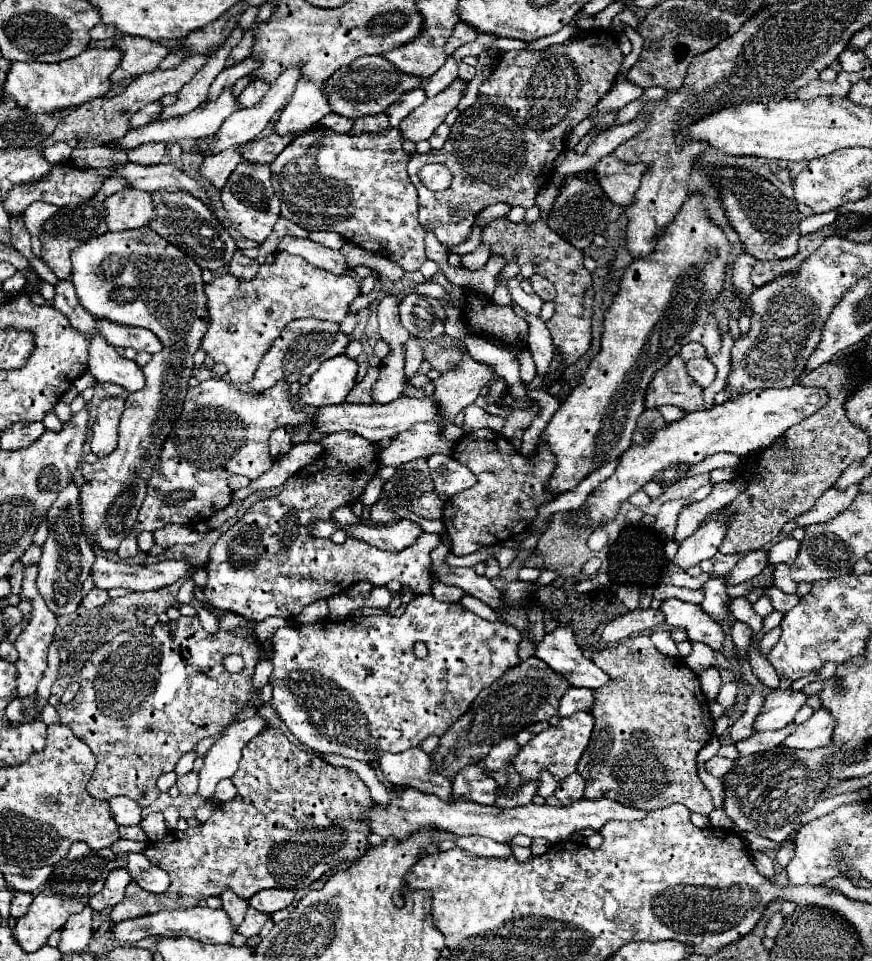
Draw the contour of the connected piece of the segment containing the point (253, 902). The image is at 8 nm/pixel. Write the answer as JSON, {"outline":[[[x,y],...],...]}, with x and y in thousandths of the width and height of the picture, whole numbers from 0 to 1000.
{"outline":[[[300,925],[284,935],[284,942],[300,950],[314,950],[330,944],[335,935],[337,935],[337,927],[333,925]]]}

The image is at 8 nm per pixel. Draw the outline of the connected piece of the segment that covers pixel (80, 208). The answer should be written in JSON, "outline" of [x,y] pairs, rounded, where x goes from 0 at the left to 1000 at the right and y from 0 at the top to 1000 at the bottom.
{"outline":[[[99,209],[94,213],[69,215],[50,232],[50,236],[46,240],[46,251],[48,251],[46,267],[62,282],[62,286],[67,290],[78,290],[80,288],[80,263],[83,263],[83,259],[87,259],[89,255],[99,253],[106,247],[112,247],[112,245],[119,245],[122,242],[122,230],[119,230],[117,222],[119,222],[119,213],[117,211],[112,213],[112,211]]]}

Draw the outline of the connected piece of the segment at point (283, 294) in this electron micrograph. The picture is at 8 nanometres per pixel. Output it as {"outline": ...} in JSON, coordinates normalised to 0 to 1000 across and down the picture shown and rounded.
{"outline":[[[319,261],[312,274],[298,276],[291,290],[273,290],[264,282],[236,294],[241,338],[232,351],[229,363],[261,382],[261,392],[271,401],[280,401],[291,390],[296,376],[310,363],[319,347],[337,332],[360,330],[392,336],[399,317],[413,307],[413,299],[401,286],[383,286],[356,276],[351,270]]]}

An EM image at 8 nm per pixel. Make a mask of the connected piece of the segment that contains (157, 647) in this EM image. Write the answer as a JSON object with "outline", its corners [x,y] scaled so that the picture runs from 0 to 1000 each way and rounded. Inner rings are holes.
{"outline":[[[206,642],[195,650],[179,648],[174,655],[161,650],[140,657],[131,663],[131,667],[115,671],[92,696],[92,719],[87,725],[76,734],[67,734],[69,752],[80,757],[83,763],[94,769],[112,790],[99,819],[101,825],[119,834],[133,827],[144,827],[163,840],[172,838],[183,827],[179,825],[181,809],[197,802],[211,784],[220,781],[229,769],[248,765],[255,757],[268,750],[273,740],[287,729],[291,729],[294,736],[300,734],[298,719],[289,717],[289,700],[296,682],[298,669],[294,659],[287,655],[275,652],[268,657],[250,655],[248,659],[236,659],[227,642]],[[264,680],[280,682],[280,698],[261,700],[257,696],[255,686]]]}

